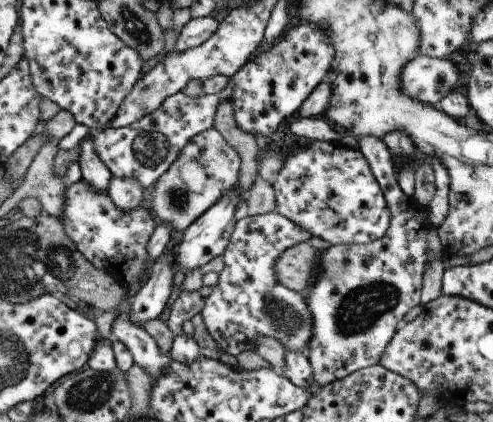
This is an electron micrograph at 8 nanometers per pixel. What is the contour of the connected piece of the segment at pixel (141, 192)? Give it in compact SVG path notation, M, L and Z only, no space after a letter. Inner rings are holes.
M112 177L107 193L112 202L123 211L134 210L147 199L145 188L135 178Z

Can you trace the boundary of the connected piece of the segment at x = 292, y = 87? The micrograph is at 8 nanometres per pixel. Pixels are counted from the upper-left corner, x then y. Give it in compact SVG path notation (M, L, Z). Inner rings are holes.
M294 25L278 39L274 44L257 53L234 76L229 82L233 87L230 101L234 109L236 124L244 131L254 136L263 135L270 138L284 118L294 116L302 103L310 96L310 93L323 81L330 71L334 49L327 44L325 29L320 29L315 25Z

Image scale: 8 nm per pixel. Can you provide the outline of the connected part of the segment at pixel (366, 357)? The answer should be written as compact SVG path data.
M368 135L365 137L358 138L358 149L366 157L368 161L370 170L372 174L376 177L378 184L381 186L386 204L388 205L388 210L391 214L391 222L388 225L387 231L384 233L381 239L376 239L375 241L366 243L366 244L339 244L332 245L325 253L319 254L318 264L317 266L321 268L320 276L318 276L318 280L316 284L312 286L310 290L309 296L306 299L309 311L311 312L311 317L313 320L313 335L310 339L308 346L308 350L306 355L313 366L313 379L316 383L321 386L325 384L334 382L335 380L343 379L345 376L348 376L350 373L354 371L377 365L379 363L380 357L383 355L384 349L387 347L387 344L390 342L392 336L397 331L396 328L398 326L398 322L406 316L407 312L410 312L414 306L420 304L421 302L421 286L423 283L423 274L425 268L427 267L427 262L431 259L431 250L429 249L427 243L427 232L429 223L426 221L426 206L420 206L415 198L406 196L406 193L400 188L400 185L397 181L397 163L394 162L393 156L390 154L388 147L385 145L383 139Z

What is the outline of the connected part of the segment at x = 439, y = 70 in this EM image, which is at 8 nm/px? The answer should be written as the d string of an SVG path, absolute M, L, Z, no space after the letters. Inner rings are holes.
M426 55L414 57L401 70L401 91L410 98L437 105L452 90L460 89L458 62Z

